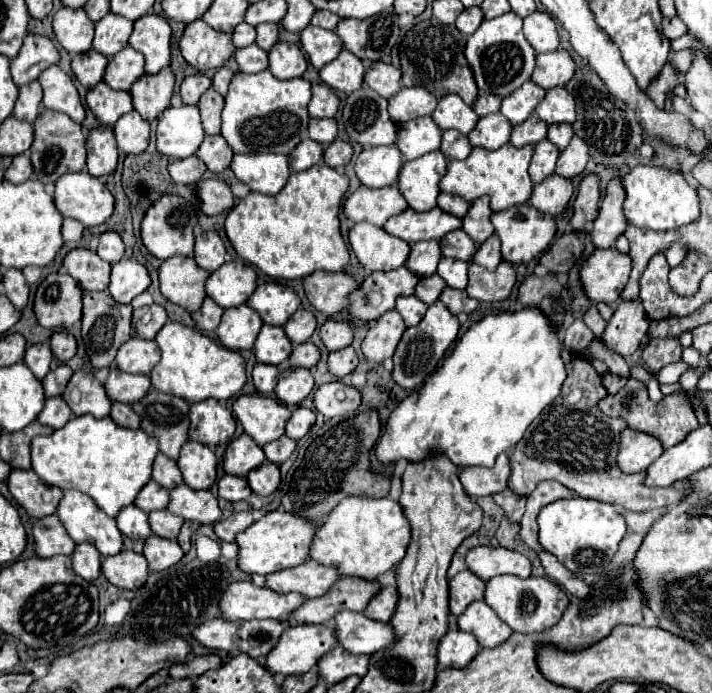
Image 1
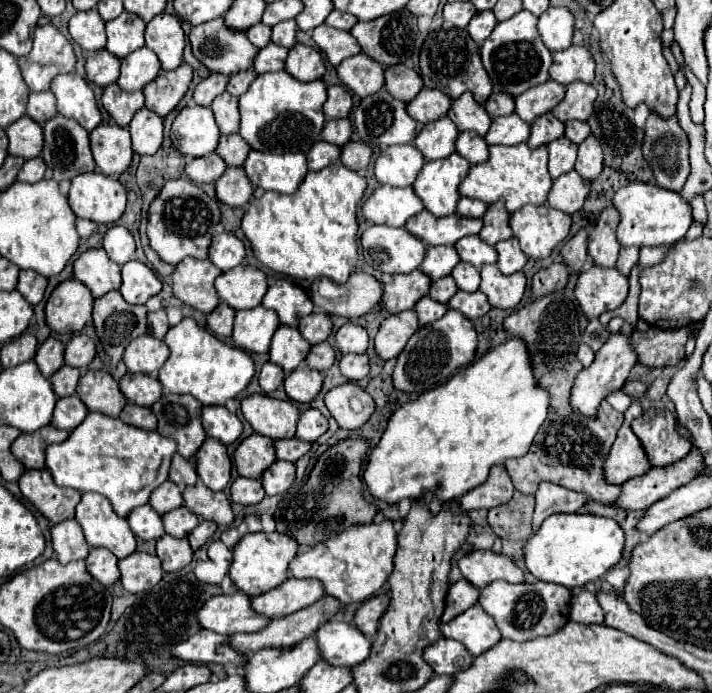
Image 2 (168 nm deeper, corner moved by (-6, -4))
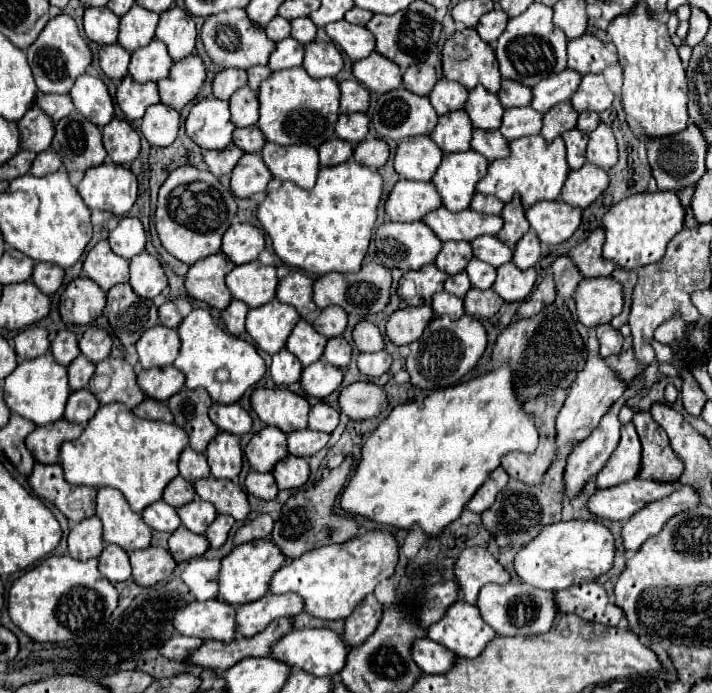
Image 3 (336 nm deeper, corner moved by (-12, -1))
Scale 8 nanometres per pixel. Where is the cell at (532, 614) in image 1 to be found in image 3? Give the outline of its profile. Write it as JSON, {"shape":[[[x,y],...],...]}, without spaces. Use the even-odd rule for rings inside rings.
{"shape":[[[506,583],[506,585],[484,585],[478,593],[478,601],[476,601],[482,619],[496,629],[498,635],[506,635],[506,637],[514,637],[514,635],[542,635],[546,631],[550,631],[554,617],[558,613],[556,609],[556,599],[554,593],[536,589],[532,585],[524,585],[524,583]]]}

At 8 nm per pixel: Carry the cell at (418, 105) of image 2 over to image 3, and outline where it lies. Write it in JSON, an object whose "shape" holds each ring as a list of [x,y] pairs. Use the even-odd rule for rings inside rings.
{"shape":[[[440,79],[434,85],[428,99],[430,99],[430,103],[432,103],[432,107],[436,109],[438,115],[446,115],[450,111],[456,111],[456,109],[464,107],[464,103],[468,99],[468,89],[462,87],[460,83]]]}

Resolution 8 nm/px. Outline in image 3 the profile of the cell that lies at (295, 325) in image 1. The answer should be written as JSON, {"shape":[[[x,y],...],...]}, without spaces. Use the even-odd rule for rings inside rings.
{"shape":[[[332,305],[332,307],[326,307],[324,311],[320,311],[318,319],[312,323],[312,327],[322,333],[324,337],[336,337],[336,335],[342,335],[344,329],[346,329],[346,323],[348,323],[348,317],[344,313],[344,309]]]}

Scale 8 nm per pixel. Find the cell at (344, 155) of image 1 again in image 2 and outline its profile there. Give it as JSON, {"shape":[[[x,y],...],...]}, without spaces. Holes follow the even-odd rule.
{"shape":[[[348,142],[340,154],[340,162],[354,172],[364,172],[366,166],[370,164],[370,158],[372,158],[372,148],[364,142]]]}

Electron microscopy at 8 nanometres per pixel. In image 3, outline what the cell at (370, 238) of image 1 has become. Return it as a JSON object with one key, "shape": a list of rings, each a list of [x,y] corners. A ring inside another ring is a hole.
{"shape":[[[386,221],[386,223],[382,223],[378,227],[376,237],[374,237],[374,245],[376,245],[378,261],[384,267],[388,267],[388,269],[402,269],[402,271],[420,269],[422,265],[434,263],[436,255],[442,249],[442,241],[422,221],[416,221],[416,223],[392,223],[392,221]]]}

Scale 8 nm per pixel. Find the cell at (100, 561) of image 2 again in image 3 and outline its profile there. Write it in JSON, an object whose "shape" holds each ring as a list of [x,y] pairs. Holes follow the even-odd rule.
{"shape":[[[106,545],[102,555],[98,557],[98,569],[100,573],[110,581],[110,583],[118,583],[118,581],[126,581],[130,577],[130,561],[124,549],[120,549],[118,545]]]}

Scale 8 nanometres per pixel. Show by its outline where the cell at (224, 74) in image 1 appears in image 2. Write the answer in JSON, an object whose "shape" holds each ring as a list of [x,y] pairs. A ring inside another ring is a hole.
{"shape":[[[244,70],[244,72],[238,72],[234,76],[230,76],[230,84],[228,84],[228,92],[232,96],[242,96],[242,92],[248,90],[250,82],[256,78],[256,72],[254,70]]]}

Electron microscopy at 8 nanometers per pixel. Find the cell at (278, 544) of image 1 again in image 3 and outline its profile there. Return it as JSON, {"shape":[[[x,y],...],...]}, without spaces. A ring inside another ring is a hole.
{"shape":[[[270,539],[264,541],[248,541],[244,545],[238,545],[222,559],[222,569],[218,577],[218,599],[230,603],[230,605],[244,605],[250,601],[256,601],[268,593],[268,577],[276,573],[286,563],[284,553],[272,545]]]}

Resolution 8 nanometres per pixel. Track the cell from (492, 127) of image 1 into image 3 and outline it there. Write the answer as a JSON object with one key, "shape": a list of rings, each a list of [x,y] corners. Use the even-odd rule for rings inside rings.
{"shape":[[[516,107],[506,109],[500,125],[500,133],[506,141],[538,135],[542,129],[542,115],[536,113],[532,107]]]}

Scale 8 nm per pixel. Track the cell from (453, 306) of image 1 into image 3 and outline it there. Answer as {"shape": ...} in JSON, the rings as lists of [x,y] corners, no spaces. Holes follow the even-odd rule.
{"shape":[[[472,287],[464,297],[464,311],[474,317],[492,317],[502,303],[502,297],[496,295],[492,289],[480,291]]]}

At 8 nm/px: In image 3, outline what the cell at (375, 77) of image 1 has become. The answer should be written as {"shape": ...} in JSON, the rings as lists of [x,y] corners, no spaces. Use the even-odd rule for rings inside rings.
{"shape":[[[416,63],[408,67],[402,75],[402,85],[416,95],[428,95],[436,85],[436,81],[438,81],[436,69],[428,63]]]}

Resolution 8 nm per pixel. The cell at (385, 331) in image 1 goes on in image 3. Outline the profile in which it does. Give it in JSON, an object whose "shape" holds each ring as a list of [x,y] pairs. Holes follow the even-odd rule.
{"shape":[[[430,305],[398,309],[390,315],[390,319],[386,323],[386,335],[396,347],[408,345],[408,343],[420,339],[424,327],[430,323],[432,317],[434,317],[434,313],[432,313]]]}

